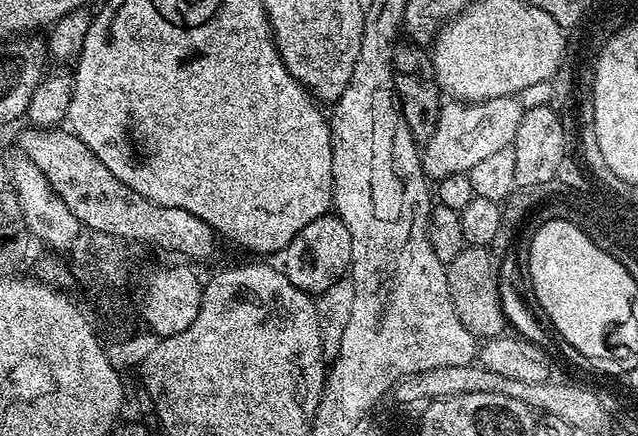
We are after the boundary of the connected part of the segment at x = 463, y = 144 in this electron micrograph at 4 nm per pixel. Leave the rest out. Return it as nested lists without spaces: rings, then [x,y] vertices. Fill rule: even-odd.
[[[511,96],[508,98],[492,98],[483,102],[459,102],[454,100],[449,103],[451,106],[443,105],[435,122],[435,130],[420,150],[422,171],[425,172],[427,179],[437,180],[444,176],[467,173],[476,164],[480,164],[480,160],[485,160],[490,153],[511,145],[516,136],[516,128],[520,128],[520,120],[524,109],[523,103],[520,104],[518,101],[517,97]]]

